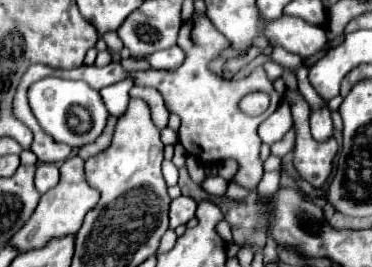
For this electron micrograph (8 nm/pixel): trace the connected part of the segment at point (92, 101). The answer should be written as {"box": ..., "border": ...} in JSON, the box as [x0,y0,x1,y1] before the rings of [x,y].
{"box":[29,77,109,147],"border":[[[53,77],[41,79],[29,87],[29,105],[43,131],[49,133],[57,143],[65,143],[69,147],[83,147],[95,141],[109,117],[101,95],[95,89],[89,89],[85,81],[67,81]]]}

